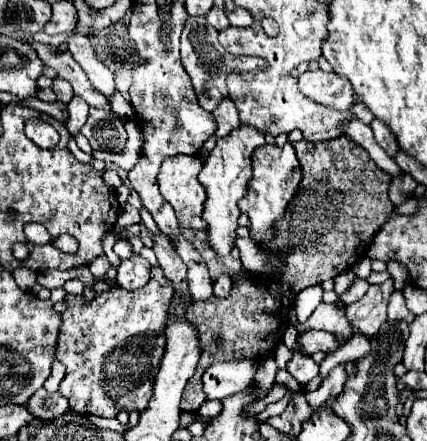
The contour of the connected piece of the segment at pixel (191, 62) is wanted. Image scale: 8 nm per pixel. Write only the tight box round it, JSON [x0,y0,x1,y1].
[180,17,262,109]

